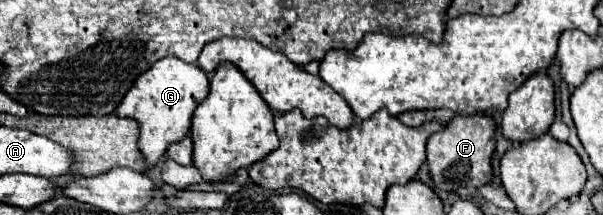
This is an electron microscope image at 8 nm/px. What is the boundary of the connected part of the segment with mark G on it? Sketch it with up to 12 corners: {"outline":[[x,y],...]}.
{"outline":[[162,58],[116,116],[138,122],[148,168],[180,142],[206,96],[196,64]]}

